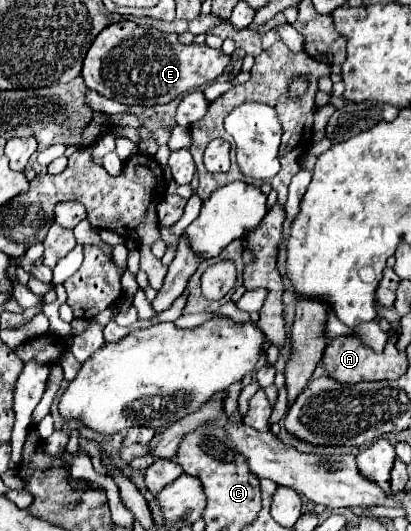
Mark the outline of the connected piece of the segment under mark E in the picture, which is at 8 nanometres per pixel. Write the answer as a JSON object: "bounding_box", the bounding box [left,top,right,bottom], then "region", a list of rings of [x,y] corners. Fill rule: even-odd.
{"bounding_box":[82,20,230,106],"region":[[[120,20],[106,26],[92,42],[84,58],[82,78],[90,90],[116,102],[128,106],[156,106],[168,104],[188,90],[198,90],[210,80],[218,80],[230,64],[230,56],[224,56],[220,50],[208,48],[206,44],[186,46],[178,42],[176,34],[146,30],[130,20]]]}

